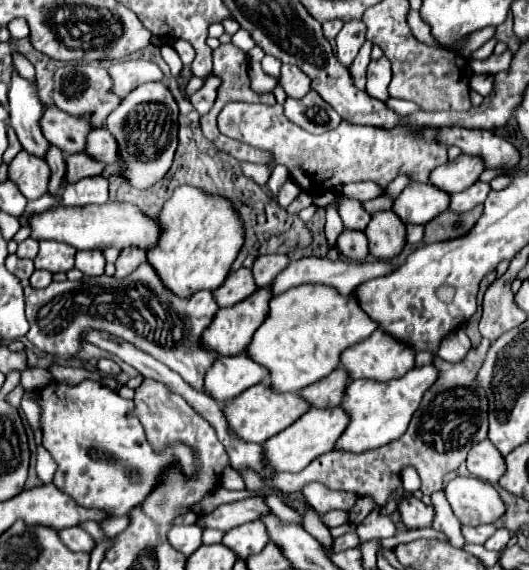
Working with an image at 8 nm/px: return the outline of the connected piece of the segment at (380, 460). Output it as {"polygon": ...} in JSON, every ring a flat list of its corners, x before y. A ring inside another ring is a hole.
{"polygon":[[481,341,479,347,471,347,463,361,449,363,441,357,433,357,435,369,439,369,439,381,427,389,423,395,423,401,419,409,415,411,407,431,403,437,381,445,379,449,371,449,367,453,341,453,341,451,329,451,323,457,317,457,299,473,277,473,271,477,271,481,263,481,257,473,251,473,251,469,241,469,239,475,245,481,247,491,257,489,281,489,281,491,299,491,309,483,323,483,327,489,333,491,349,491,359,497,371,495,381,507,385,505,387,497,395,493,399,497,403,493,401,489,401,469,405,465,415,465,419,471,423,493,431,495,441,489,443,477,449,471,455,471,465,459,469,449,473,447,473,441,479,443,487,437,487,397,483,391,475,385,475,375,487,355,489,341]]}

